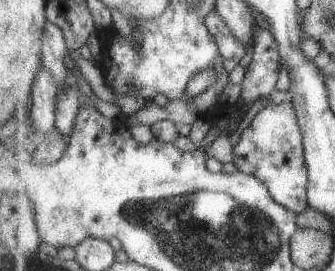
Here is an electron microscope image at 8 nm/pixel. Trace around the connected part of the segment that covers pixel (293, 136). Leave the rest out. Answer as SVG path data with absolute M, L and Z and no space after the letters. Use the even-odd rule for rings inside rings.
M280 102L279 104L267 105L261 109L251 121L251 124L242 131L239 140L233 145L233 162L236 169L256 176L262 183L268 186L272 197L284 207L302 213L309 207L309 169L305 158L305 145L303 142L303 132L300 129L299 116L296 108L291 102Z

